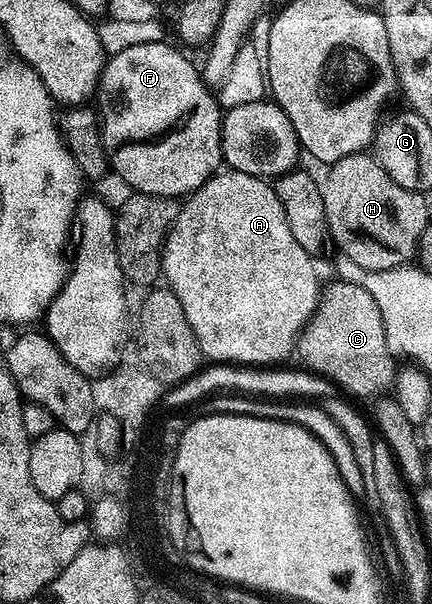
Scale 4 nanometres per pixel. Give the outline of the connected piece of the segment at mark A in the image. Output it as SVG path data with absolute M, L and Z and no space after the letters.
M238 169L218 171L203 183L194 193L189 194L187 200L178 208L175 223L169 228L165 243L161 250L161 272L164 284L183 303L183 315L187 315L187 323L191 323L191 331L201 348L202 358L213 363L236 363L241 367L269 367L274 363L281 363L288 353L294 352L297 338L300 337L313 312L317 310L317 302L321 295L322 286L317 285L317 269L314 258L309 256L303 247L299 247L295 235L291 235L291 227L287 227L287 215L283 203L279 203L277 190L268 180L252 177L241 173Z

